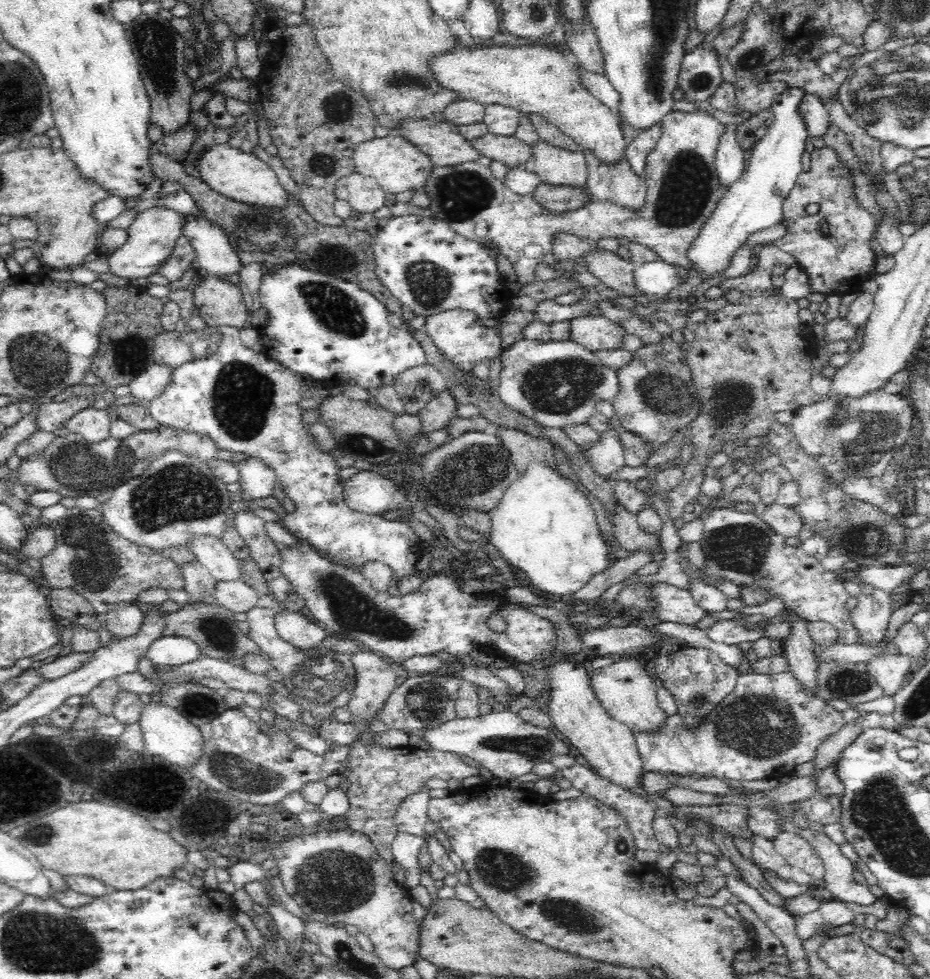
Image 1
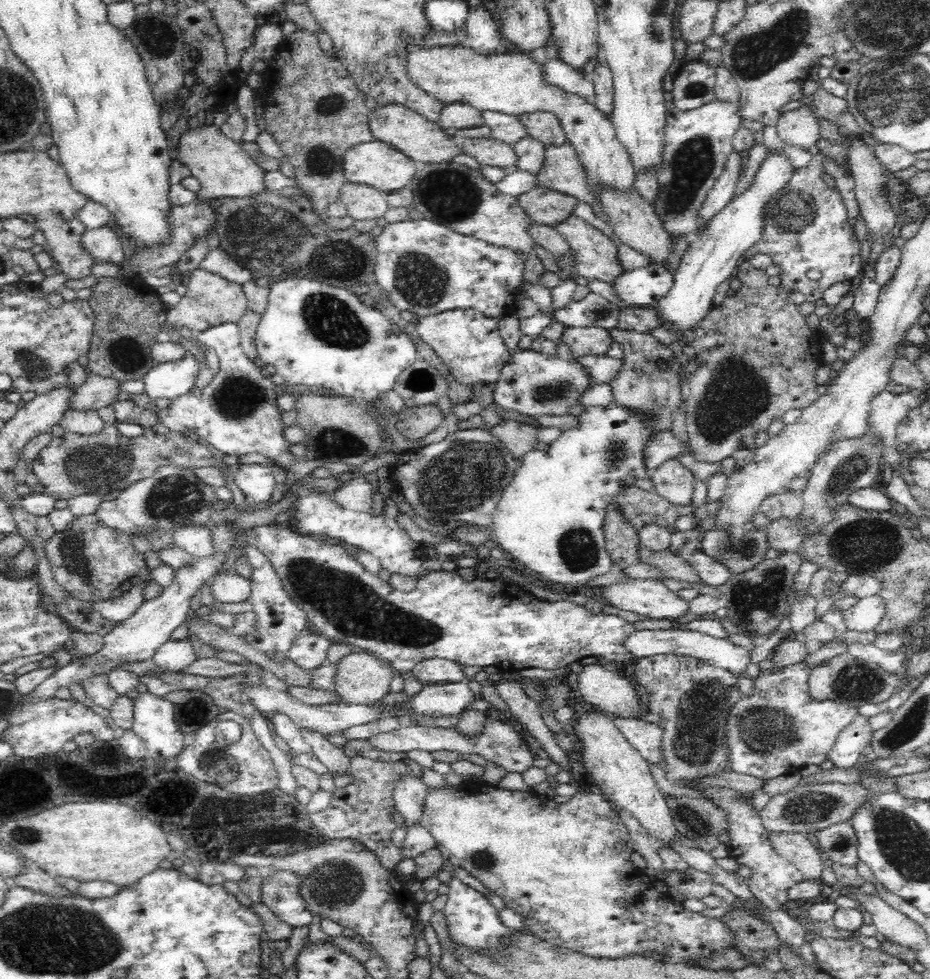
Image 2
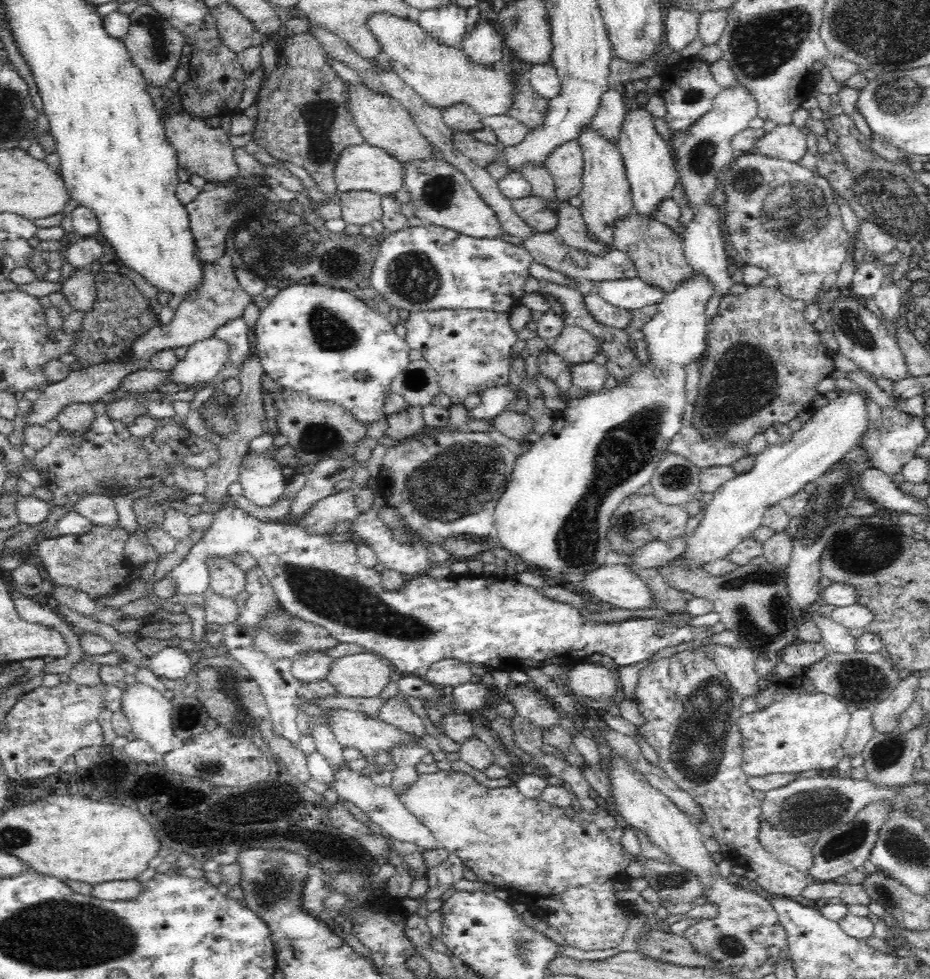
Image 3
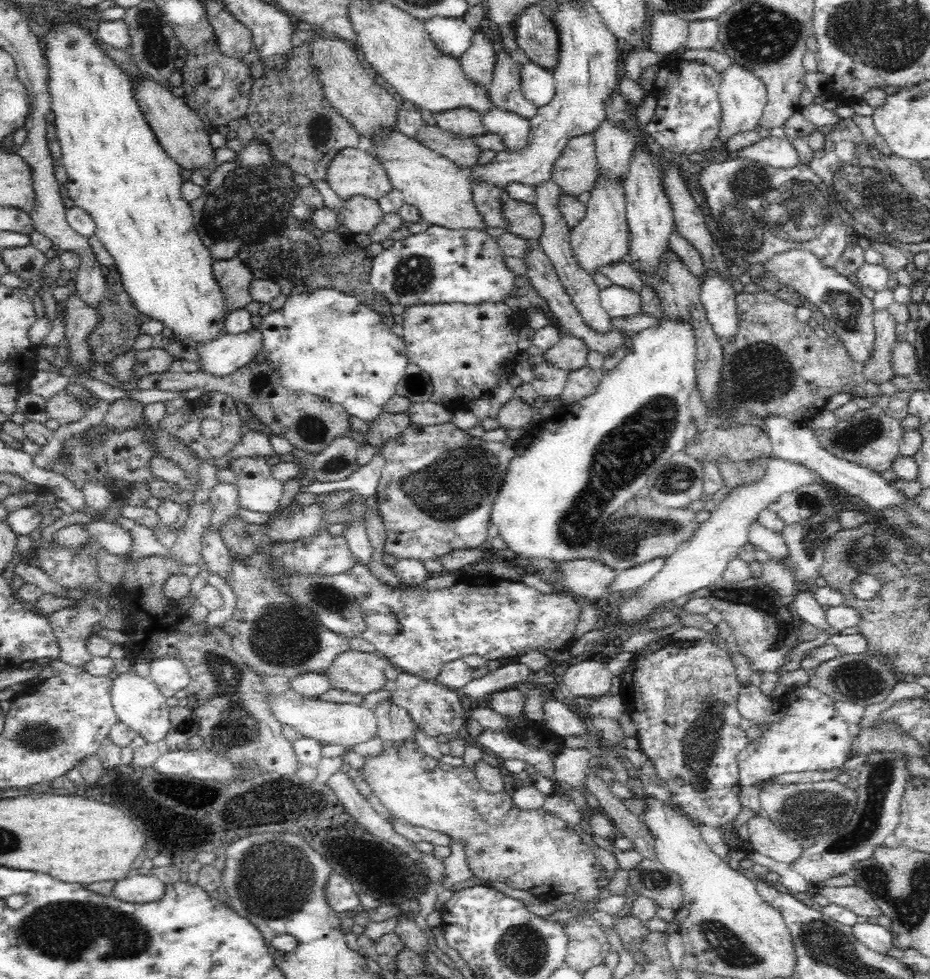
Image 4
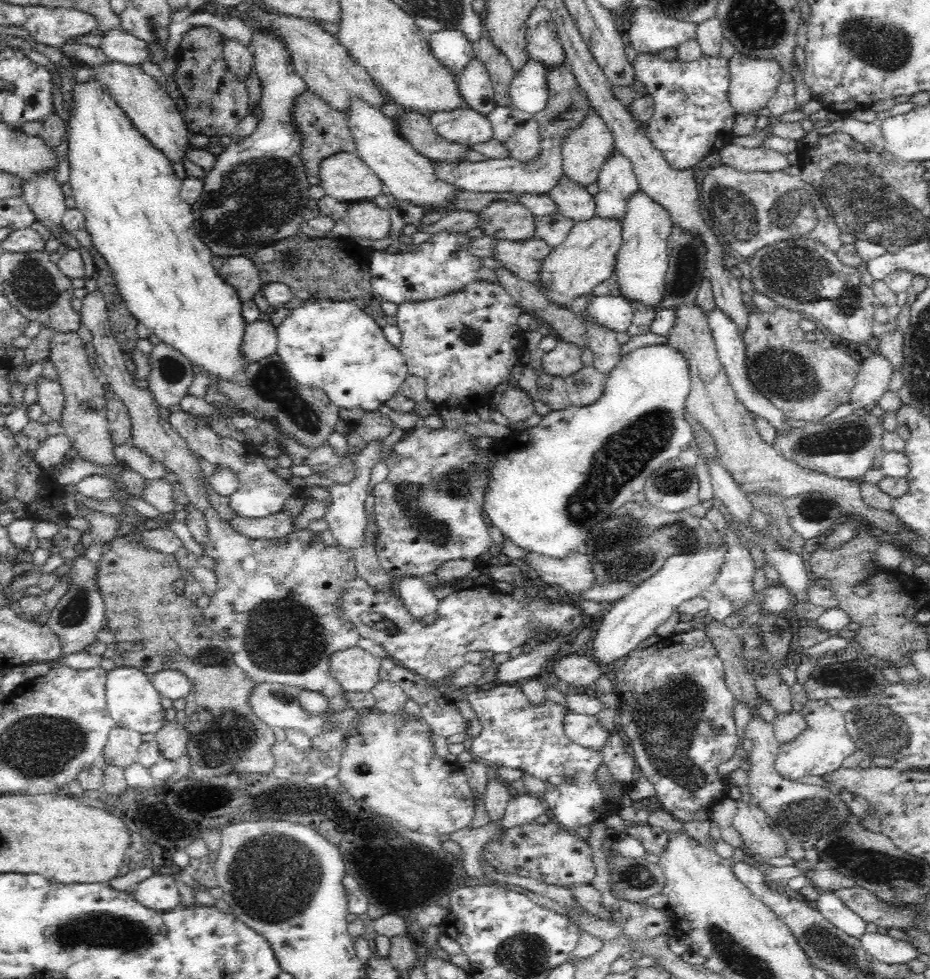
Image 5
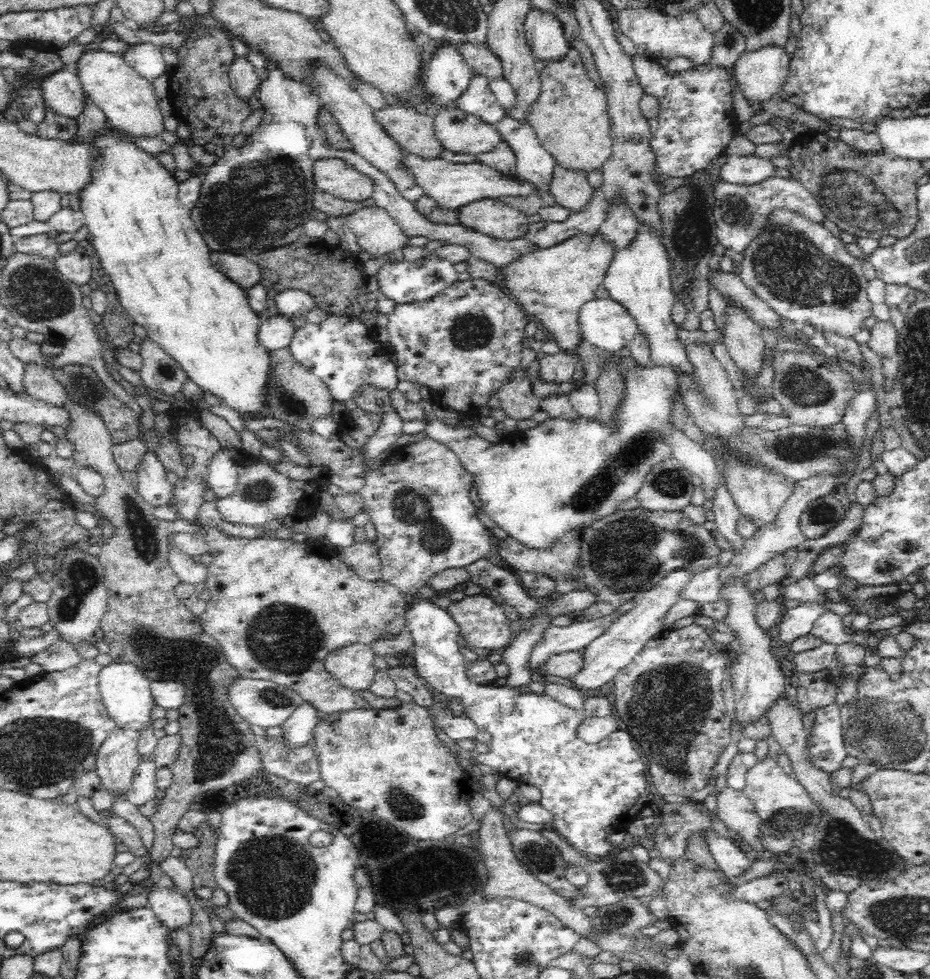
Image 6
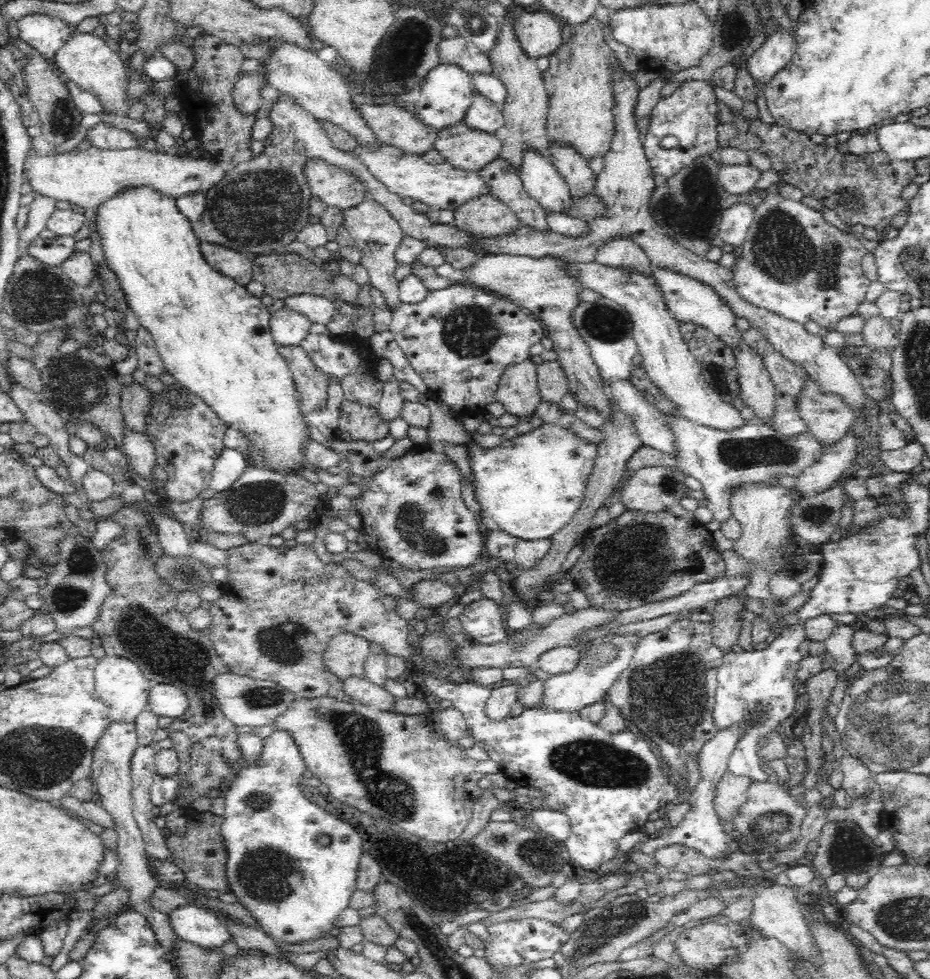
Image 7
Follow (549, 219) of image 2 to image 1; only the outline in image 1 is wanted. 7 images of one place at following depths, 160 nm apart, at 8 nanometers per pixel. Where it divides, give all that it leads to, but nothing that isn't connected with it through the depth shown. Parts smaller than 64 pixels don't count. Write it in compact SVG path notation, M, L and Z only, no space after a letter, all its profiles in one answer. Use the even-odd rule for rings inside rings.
M542 183L532 192L532 198L540 203L540 207L544 207L544 210L552 211L556 215L584 206L591 197L592 194L588 191L587 185L570 187Z

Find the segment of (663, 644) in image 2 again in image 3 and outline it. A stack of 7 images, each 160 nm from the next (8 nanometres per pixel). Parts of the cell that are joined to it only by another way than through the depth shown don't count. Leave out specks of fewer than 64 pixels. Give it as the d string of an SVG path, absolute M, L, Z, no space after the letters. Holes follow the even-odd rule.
M716 644L699 646L699 649L706 649L743 699L758 697L760 688L758 674L754 671L755 653L744 646L732 649Z

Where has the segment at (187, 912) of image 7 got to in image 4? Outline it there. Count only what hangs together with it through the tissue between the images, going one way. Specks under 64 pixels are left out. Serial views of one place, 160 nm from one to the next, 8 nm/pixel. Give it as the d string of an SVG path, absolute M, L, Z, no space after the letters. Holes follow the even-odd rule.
M132 872L126 878L117 880L111 895L133 903L147 903L158 900L164 892L165 883L158 877Z

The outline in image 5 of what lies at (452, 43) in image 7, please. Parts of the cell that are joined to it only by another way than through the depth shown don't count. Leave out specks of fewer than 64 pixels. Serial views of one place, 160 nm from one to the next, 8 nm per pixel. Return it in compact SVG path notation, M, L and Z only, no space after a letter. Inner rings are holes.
M486 37L473 42L472 51L474 57L482 60L484 68L488 71L495 92L495 104L498 107L510 107L510 95L508 88L514 78L514 70L508 57L496 48Z

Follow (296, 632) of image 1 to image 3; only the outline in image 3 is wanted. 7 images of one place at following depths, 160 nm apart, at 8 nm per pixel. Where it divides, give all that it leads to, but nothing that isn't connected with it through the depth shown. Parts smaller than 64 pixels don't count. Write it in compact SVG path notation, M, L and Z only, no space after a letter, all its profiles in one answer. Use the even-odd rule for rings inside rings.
M306 651L302 655L296 655L292 660L291 671L298 682L314 682L324 680L330 670L333 659L324 651Z

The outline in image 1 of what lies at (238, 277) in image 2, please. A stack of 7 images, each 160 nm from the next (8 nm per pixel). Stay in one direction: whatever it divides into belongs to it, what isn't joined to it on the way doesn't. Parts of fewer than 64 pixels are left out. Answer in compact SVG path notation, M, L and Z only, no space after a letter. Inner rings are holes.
M187 215L184 235L194 248L194 266L199 273L208 276L229 276L240 274L243 262L234 251L223 229L205 217Z

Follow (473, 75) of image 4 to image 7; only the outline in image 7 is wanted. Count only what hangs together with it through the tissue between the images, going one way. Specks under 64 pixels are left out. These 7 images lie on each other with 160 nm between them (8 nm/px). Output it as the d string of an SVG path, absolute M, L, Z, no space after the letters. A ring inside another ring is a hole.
M474 92L471 106L463 118L464 123L474 131L496 132L504 124L505 118L501 106L494 104L484 95Z

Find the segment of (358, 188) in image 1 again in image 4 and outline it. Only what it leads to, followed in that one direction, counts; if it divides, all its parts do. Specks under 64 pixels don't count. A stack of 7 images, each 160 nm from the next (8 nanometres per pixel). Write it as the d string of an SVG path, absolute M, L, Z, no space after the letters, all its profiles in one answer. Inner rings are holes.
M354 195L345 202L340 222L350 229L350 234L369 234L383 220L384 213L376 200Z

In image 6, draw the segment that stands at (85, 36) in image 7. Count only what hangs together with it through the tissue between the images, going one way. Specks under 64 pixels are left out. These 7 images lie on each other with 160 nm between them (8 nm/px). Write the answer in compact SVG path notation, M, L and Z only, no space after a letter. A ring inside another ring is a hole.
M93 45L85 46L83 55L79 58L76 75L80 79L83 90L104 112L106 124L109 126L121 129L129 133L129 136L142 138L156 138L164 132L162 109L166 104L160 104L158 101L152 82L128 66L119 53L101 51Z

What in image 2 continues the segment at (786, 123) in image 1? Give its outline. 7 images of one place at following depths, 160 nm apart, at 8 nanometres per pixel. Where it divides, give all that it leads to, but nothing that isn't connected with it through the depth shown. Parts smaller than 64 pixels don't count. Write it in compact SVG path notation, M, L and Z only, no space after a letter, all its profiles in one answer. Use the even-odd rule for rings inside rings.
M768 149L768 156L754 176L754 181L741 194L732 198L718 213L716 218L710 220L710 226L700 236L690 239L688 250L682 256L679 268L674 272L673 288L658 302L662 312L662 320L666 320L668 330L686 332L688 328L698 327L701 320L712 310L714 296L718 286L729 282L732 272L737 270L743 255L760 240L765 230L764 208L768 200L781 192L784 184L788 184L789 177L794 172L794 166L784 153L776 153Z

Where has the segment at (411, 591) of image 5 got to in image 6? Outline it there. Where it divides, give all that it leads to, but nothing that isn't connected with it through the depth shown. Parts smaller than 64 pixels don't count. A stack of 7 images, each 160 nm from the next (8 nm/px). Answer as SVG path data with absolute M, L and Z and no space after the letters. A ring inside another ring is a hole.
M414 596L409 601L406 628L413 636L413 669L430 689L442 692L448 700L458 698L465 715L476 724L479 732L490 733L490 750L476 758L480 766L496 766L498 774L502 772L508 779L538 787L541 791L539 803L553 814L551 827L568 838L567 842L578 853L588 854L592 860L598 860L598 856L612 856L618 846L608 844L604 838L612 832L627 832L628 824L638 816L642 806L646 806L650 794L649 782L646 782L644 772L646 766L630 742L631 735L621 727L603 742L587 744L579 736L580 722L584 716L578 710L563 706L550 696L538 696L526 689L508 687L501 682L490 685L472 682L465 671L468 662L464 661L464 656L460 653L459 626L449 612L433 603L433 599L418 599Z

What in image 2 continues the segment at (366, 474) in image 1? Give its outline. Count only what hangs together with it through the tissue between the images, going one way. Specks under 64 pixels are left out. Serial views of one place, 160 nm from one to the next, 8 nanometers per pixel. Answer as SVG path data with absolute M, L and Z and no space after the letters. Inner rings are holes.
M347 476L342 486L331 495L345 511L372 513L376 492L376 488L366 478Z

